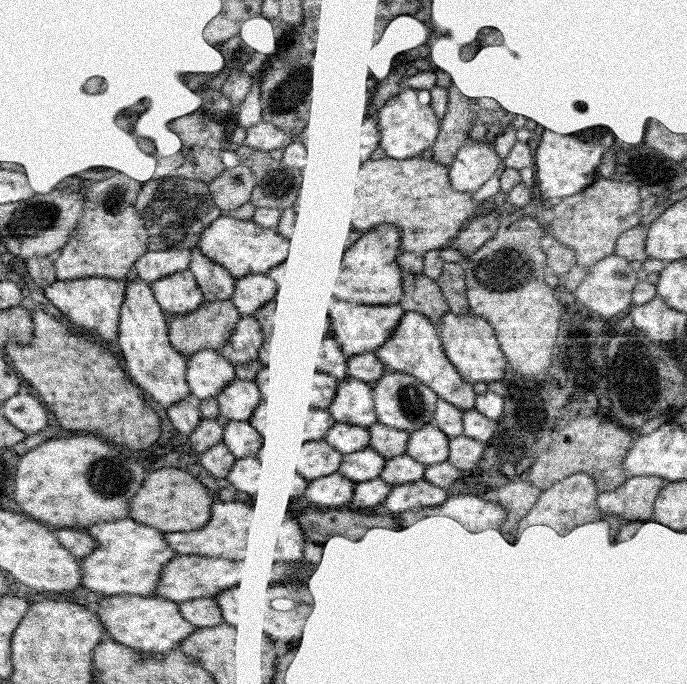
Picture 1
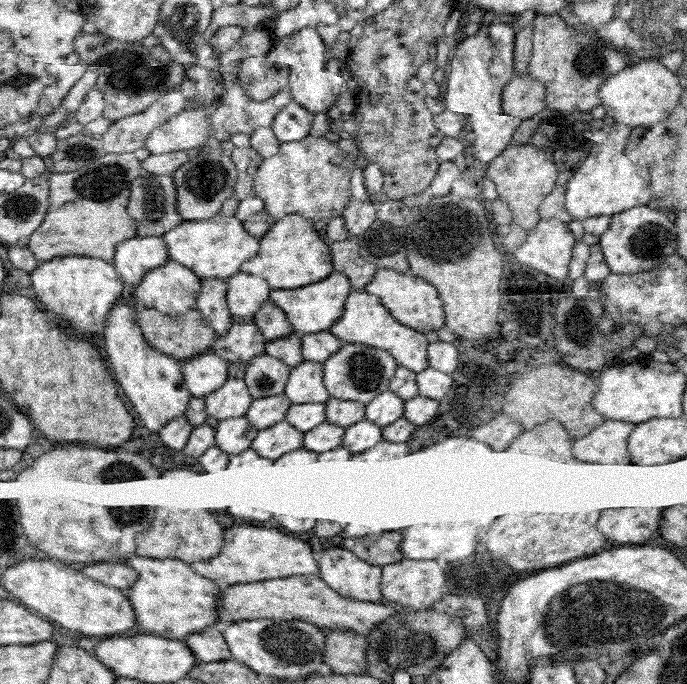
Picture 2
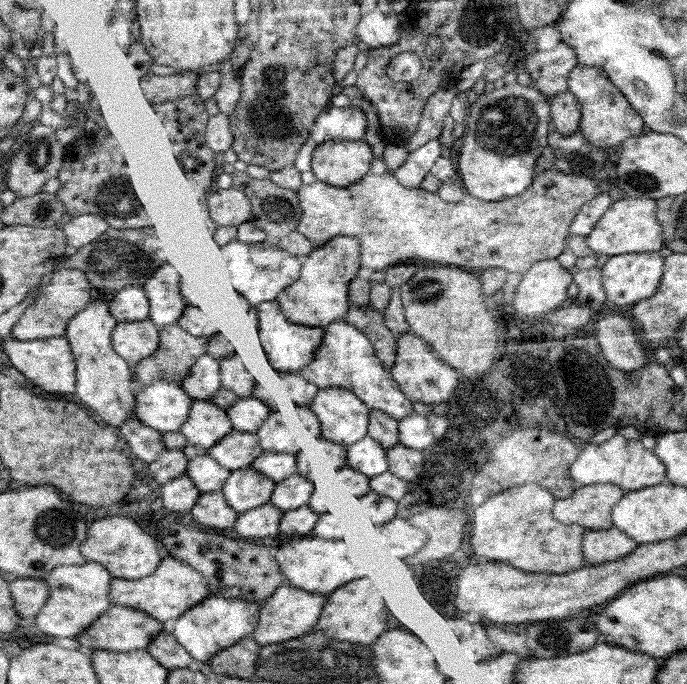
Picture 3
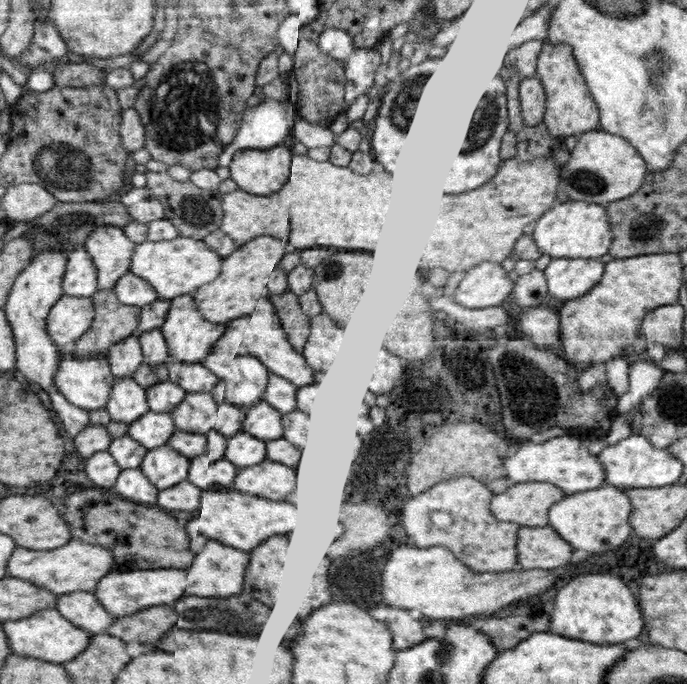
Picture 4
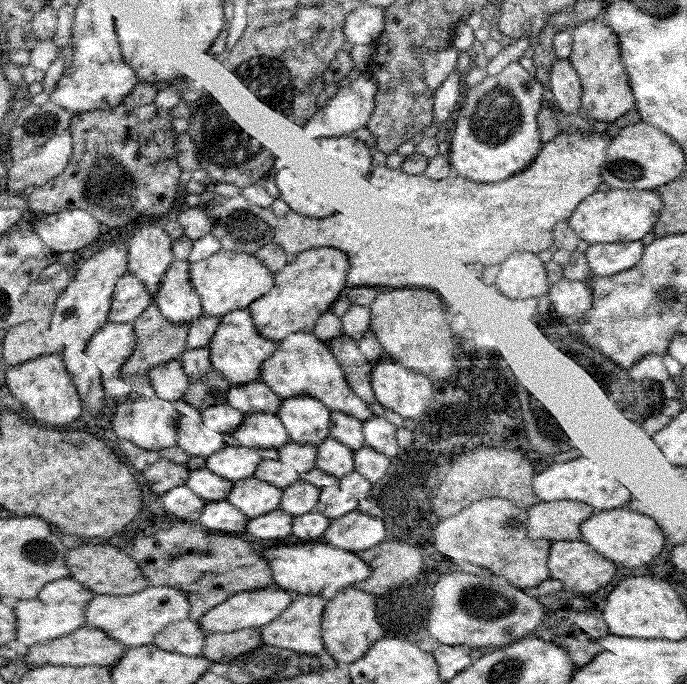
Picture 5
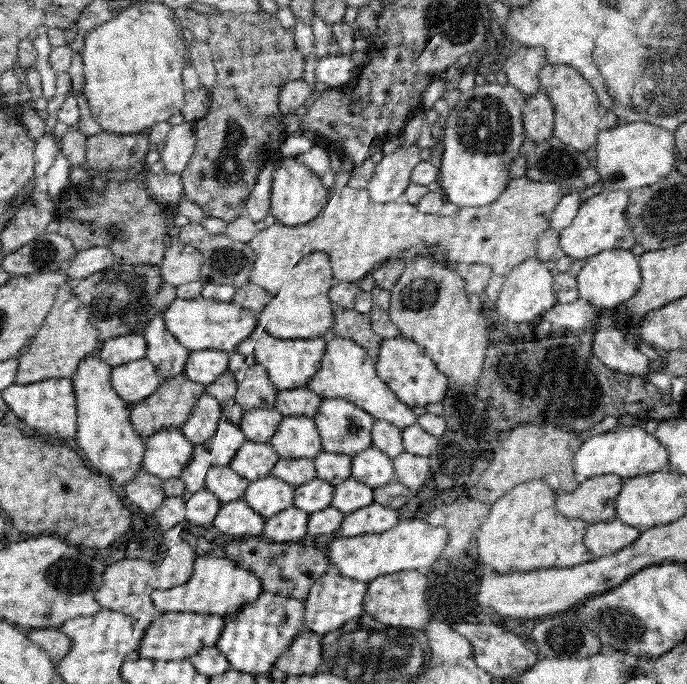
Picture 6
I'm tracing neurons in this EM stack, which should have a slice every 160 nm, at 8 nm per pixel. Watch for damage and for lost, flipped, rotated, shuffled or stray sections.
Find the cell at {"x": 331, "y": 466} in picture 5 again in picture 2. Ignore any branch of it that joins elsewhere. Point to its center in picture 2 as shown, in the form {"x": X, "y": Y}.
{"x": 389, "y": 407}

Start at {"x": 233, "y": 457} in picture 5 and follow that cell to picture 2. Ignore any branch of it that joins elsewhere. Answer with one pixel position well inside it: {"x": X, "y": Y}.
{"x": 265, "y": 412}

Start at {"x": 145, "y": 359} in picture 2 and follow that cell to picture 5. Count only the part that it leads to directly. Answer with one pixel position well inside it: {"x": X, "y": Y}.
{"x": 85, "y": 309}

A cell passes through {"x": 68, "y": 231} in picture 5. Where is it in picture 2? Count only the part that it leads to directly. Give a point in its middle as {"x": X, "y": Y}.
{"x": 188, "y": 130}

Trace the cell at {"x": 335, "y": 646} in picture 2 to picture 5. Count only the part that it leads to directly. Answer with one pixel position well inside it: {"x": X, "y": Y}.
{"x": 226, "y": 647}

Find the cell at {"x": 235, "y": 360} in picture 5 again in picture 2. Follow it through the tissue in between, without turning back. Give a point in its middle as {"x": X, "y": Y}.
{"x": 317, "y": 308}

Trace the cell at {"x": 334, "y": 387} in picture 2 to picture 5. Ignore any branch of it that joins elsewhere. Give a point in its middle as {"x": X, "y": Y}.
{"x": 308, "y": 421}

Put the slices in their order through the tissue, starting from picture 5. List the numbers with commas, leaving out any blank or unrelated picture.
5, 4, 3, 6, 1, 2

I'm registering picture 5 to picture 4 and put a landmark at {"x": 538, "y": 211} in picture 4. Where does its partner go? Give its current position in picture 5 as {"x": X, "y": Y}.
{"x": 573, "y": 201}

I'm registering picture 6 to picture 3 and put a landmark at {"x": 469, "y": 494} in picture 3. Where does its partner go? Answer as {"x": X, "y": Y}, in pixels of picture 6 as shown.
{"x": 471, "y": 494}

